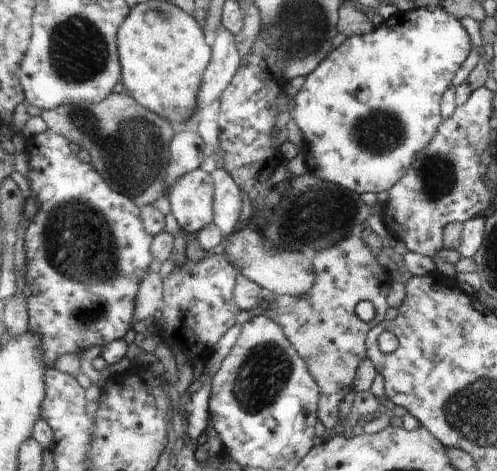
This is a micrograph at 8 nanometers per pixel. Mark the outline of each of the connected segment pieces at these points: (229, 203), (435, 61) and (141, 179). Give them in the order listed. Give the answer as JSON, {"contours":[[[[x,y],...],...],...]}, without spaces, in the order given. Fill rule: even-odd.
{"contours":[[[[224,167],[216,169],[211,176],[217,184],[215,224],[225,238],[232,236],[240,223],[242,209],[241,190],[234,182],[233,175]]],[[[442,6],[412,9],[405,12],[398,11],[397,15],[390,16],[388,20],[375,26],[371,32],[347,37],[338,48],[333,49],[326,56],[326,59],[322,60],[318,67],[306,76],[302,88],[294,94],[293,98],[290,98],[288,103],[290,117],[296,122],[296,126],[300,129],[304,139],[304,146],[301,150],[304,151],[302,158],[304,158],[308,173],[326,180],[328,184],[338,184],[338,186],[352,190],[359,195],[367,192],[377,194],[380,190],[386,192],[398,180],[401,180],[405,169],[412,163],[413,157],[429,145],[429,141],[433,139],[437,133],[437,128],[441,125],[442,118],[439,105],[442,96],[448,90],[452,76],[456,74],[456,70],[462,66],[462,62],[466,60],[466,56],[470,52],[470,38],[466,34],[467,31],[461,24],[461,20],[454,14],[448,13]]],[[[128,92],[114,93],[100,103],[83,101],[44,109],[40,117],[46,120],[49,129],[88,150],[93,166],[114,184],[112,188],[122,195],[132,194],[130,199],[138,207],[170,197],[167,169],[171,162],[171,145],[178,130],[166,118],[139,104]],[[150,192],[154,192],[154,196],[140,196]]]]}

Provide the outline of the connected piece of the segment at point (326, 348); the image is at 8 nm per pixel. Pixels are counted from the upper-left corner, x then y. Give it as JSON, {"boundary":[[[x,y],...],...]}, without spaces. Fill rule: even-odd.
{"boundary":[[[353,233],[344,238],[338,245],[315,254],[313,261],[316,269],[316,284],[305,296],[278,295],[275,304],[269,309],[276,313],[274,321],[281,326],[282,333],[292,342],[292,346],[300,354],[302,361],[308,365],[308,370],[313,380],[321,386],[322,399],[318,406],[320,413],[320,426],[326,430],[339,424],[339,407],[342,400],[352,394],[358,393],[358,372],[362,372],[362,364],[366,364],[369,358],[369,349],[366,348],[368,333],[378,324],[386,321],[386,312],[390,312],[390,288],[394,288],[394,276],[382,267],[382,260],[374,256],[361,240],[358,233]],[[360,301],[368,301],[374,305],[376,316],[370,322],[362,322],[356,315],[355,308]]]}

